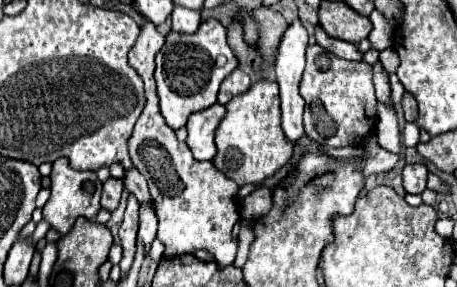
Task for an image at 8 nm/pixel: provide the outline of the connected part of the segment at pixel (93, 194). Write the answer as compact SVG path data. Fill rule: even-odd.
M56 160L52 168L52 186L50 186L50 198L46 206L42 208L44 220L56 228L62 236L66 236L74 222L82 216L88 220L94 220L98 210L100 210L100 192L102 192L102 182L98 180L96 172L78 172L70 168L68 160Z

